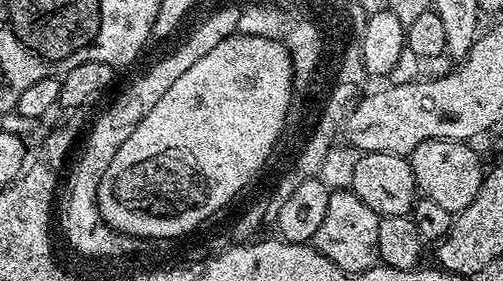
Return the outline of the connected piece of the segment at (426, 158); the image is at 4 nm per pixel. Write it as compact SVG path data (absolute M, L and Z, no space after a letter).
M425 140L420 142L418 148L413 148L408 154L410 165L412 166L412 174L418 179L419 193L425 199L437 202L444 210L455 214L465 210L466 205L472 202L472 198L480 190L482 185L482 177L484 175L484 167L482 168L482 160L478 156L474 156L474 152L468 146L465 140Z

